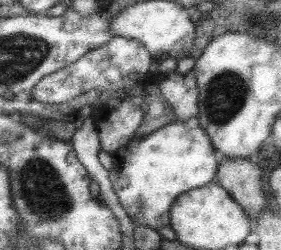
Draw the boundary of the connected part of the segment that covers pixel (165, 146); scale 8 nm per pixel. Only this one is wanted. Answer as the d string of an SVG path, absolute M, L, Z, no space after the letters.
M173 121L149 135L134 137L113 153L116 171L111 183L121 205L135 225L157 229L170 223L170 207L186 191L215 180L219 156L210 137L196 123Z

